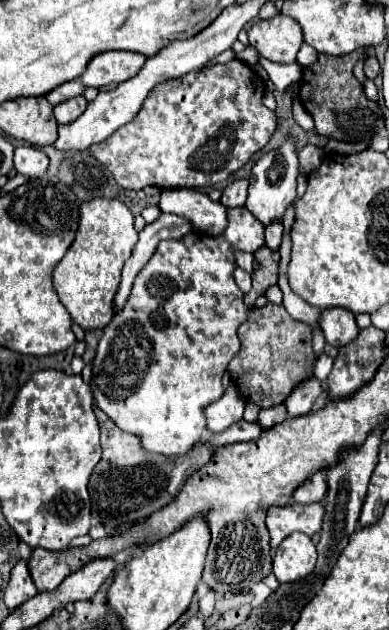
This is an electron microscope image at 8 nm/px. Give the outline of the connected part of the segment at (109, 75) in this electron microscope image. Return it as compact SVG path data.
M101 52L83 72L85 86L101 88L105 84L121 84L133 78L147 62L147 56L137 52Z

